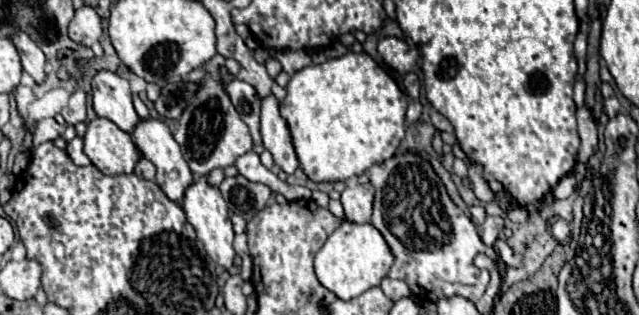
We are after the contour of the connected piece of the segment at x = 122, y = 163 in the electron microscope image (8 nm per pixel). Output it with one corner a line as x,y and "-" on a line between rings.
96,117
88,123
84,135
84,153
104,175
132,173
140,155
132,137
122,133
110,119

